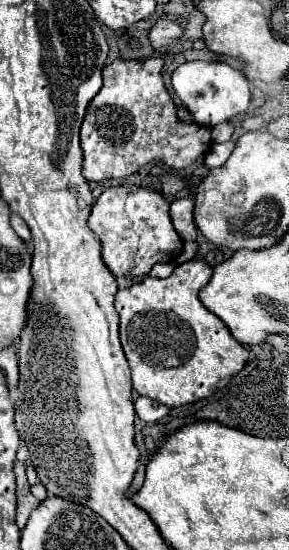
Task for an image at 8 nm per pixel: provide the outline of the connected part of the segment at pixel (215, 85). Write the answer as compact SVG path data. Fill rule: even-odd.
M221 61L183 63L173 71L171 85L173 85L175 95L193 115L193 119L205 127L215 127L217 123L229 121L235 115L243 115L249 109L251 93L249 93L247 77L241 71Z

